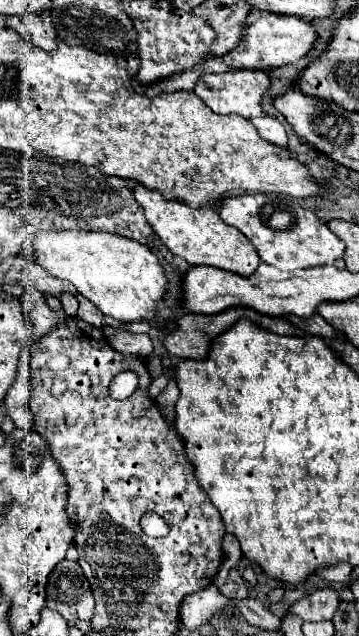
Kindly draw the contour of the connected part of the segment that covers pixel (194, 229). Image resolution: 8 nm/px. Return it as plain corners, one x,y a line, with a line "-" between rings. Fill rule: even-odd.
136,184
134,198
142,206
142,212
150,228
154,230
154,234
160,238
160,242
174,256
184,258
188,264
192,266
206,264
206,266
230,270
242,276
250,276
258,268
260,258
258,258
256,248
250,244
250,240
246,240
246,236
242,236
242,232
238,232
234,226
224,224
216,210
190,208
188,204
180,200
168,200
158,190
150,190
142,184

